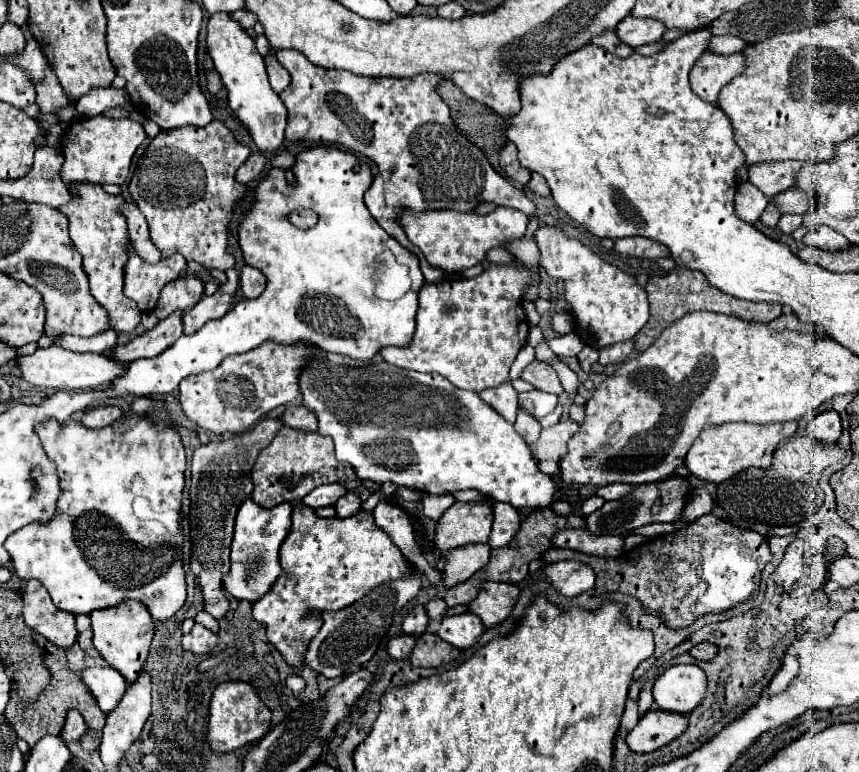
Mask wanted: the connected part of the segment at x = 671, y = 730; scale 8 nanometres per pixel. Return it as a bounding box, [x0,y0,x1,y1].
[626,709,688,753]

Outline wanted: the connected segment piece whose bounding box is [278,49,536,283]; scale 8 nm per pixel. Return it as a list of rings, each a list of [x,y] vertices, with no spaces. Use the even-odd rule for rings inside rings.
[[[288,49],[278,51],[278,61],[288,69],[292,81],[288,89],[282,93],[282,103],[288,109],[288,125],[286,139],[300,141],[306,139],[310,143],[340,143],[348,151],[360,153],[372,159],[378,165],[378,179],[374,179],[372,187],[366,193],[366,207],[374,215],[374,219],[384,227],[388,235],[392,235],[398,243],[418,255],[420,269],[428,283],[436,283],[442,279],[444,271],[440,267],[432,267],[422,251],[412,245],[398,225],[396,219],[402,217],[404,209],[410,211],[436,211],[436,209],[452,209],[452,211],[472,211],[480,203],[494,203],[504,207],[514,207],[524,211],[526,215],[534,215],[534,203],[512,183],[508,183],[502,175],[498,175],[488,163],[486,155],[472,145],[450,119],[448,105],[438,97],[436,85],[440,83],[440,75],[426,73],[410,79],[394,79],[394,77],[360,77],[350,71],[330,71],[318,65],[312,65],[300,51]]]

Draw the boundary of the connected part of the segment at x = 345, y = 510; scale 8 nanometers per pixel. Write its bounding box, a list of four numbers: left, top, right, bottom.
[336,493,362,517]

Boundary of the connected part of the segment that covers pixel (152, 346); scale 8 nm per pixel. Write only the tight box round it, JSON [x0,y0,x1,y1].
[114,311,184,363]

